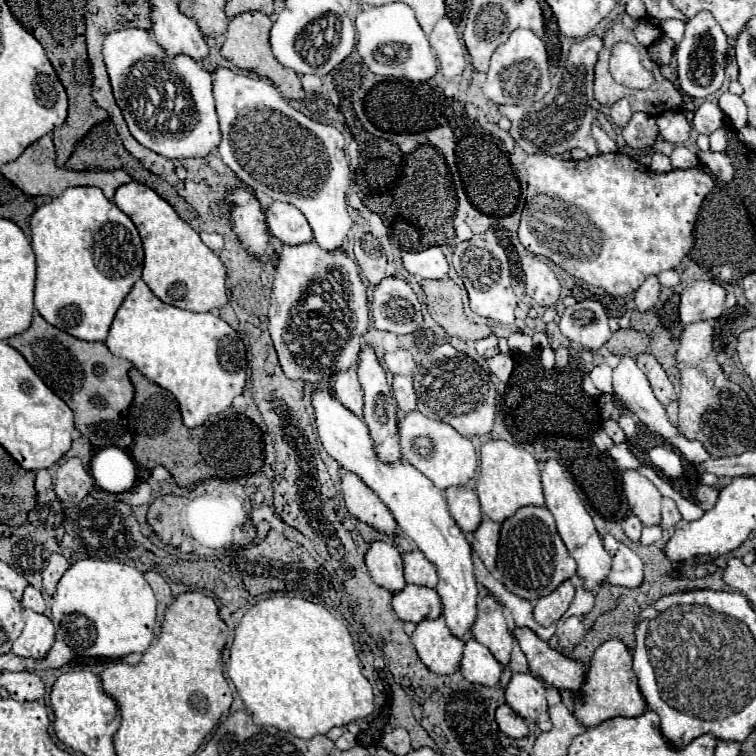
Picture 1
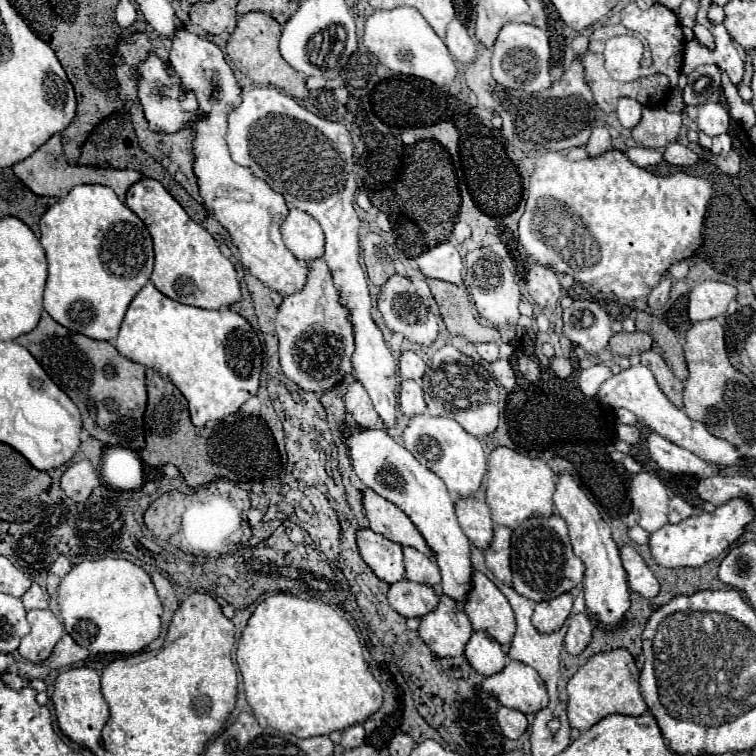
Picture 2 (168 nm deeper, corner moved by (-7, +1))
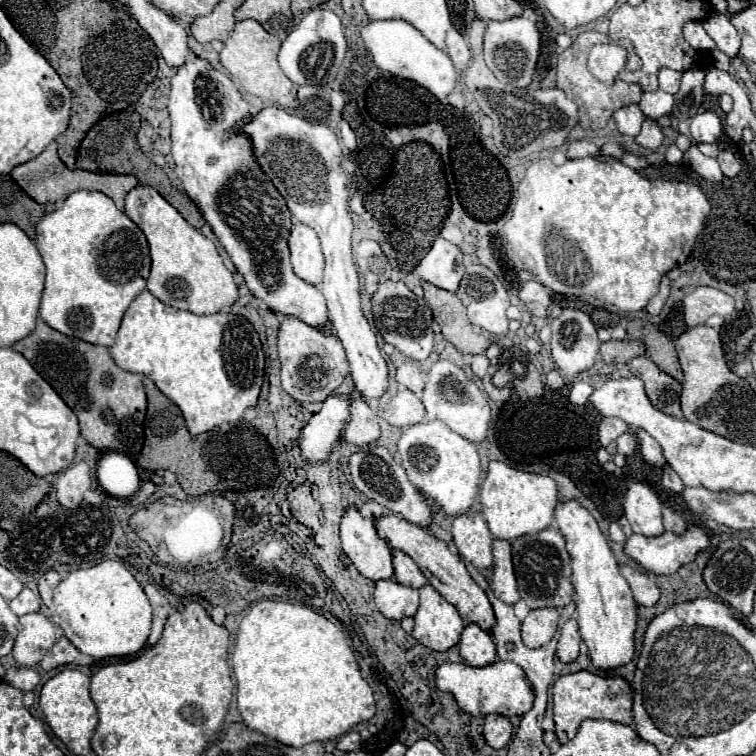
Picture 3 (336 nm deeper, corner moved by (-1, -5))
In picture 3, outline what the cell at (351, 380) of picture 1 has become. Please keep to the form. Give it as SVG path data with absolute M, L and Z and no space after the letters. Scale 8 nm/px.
M353 398L349 406L349 420L343 426L343 436L355 446L369 446L379 438L377 414L361 400Z

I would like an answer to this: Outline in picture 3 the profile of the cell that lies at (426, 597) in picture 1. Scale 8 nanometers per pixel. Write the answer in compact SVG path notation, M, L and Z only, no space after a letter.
M379 580L375 584L375 606L389 620L403 620L415 616L419 608L419 592L409 586L397 584L397 580Z

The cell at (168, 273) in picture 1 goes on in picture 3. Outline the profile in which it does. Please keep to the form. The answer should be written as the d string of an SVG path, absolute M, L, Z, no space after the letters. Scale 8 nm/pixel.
M135 186L125 198L125 214L143 230L151 248L151 274L147 290L161 302L193 314L215 314L237 300L233 274L223 266L215 244L201 236L151 186Z

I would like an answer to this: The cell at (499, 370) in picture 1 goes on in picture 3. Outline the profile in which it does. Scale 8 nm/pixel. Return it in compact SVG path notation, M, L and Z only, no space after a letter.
M491 368L491 370L483 376L485 392L487 392L487 394L489 394L489 398L491 398L491 400L495 400L495 402L507 402L507 400L509 400L509 396L511 396L511 388L509 388L509 386L505 386L505 388L497 388L497 386L493 386L493 382L491 382L493 372L495 372L495 368Z

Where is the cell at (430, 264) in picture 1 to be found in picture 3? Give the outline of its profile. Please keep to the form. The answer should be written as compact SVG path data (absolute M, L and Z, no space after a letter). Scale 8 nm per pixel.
M437 238L431 246L431 250L425 254L425 258L417 264L417 274L443 290L455 292L459 288L459 282L463 278L465 266L463 266L463 254L459 248L443 238Z

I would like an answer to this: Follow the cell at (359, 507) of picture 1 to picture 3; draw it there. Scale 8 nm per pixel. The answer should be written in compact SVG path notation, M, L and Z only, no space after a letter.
M385 514L385 516L379 516L375 518L377 522L377 534L379 538L383 538L389 548L393 550L401 550L405 554L409 554L417 566L421 568L421 572L425 574L425 578L429 580L429 584L447 600L451 602L459 616L465 620L465 622L471 622L471 624L477 624L481 630L485 632L491 632L493 626L495 626L495 612L493 612L493 606L485 594L485 590L481 586L475 584L475 580L469 576L467 568L465 568L465 562L461 560L461 556L457 554L451 554L447 544L435 536L431 536L425 528L421 526L415 526L411 522L407 522L405 518L397 516L397 514Z

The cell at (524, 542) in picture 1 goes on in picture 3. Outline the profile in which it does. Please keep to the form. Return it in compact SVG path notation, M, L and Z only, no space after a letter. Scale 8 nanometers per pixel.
M545 528L537 534L519 536L511 542L513 550L513 570L517 576L519 594L529 608L545 608L555 606L563 608L573 600L573 584L571 584L571 558L565 550L565 538L555 528Z

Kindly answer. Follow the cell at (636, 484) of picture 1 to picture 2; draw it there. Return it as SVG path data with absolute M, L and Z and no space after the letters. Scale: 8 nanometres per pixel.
M641 472L633 476L628 496L632 508L639 510L641 520L639 526L649 534L665 526L668 520L670 491L660 478L649 472Z

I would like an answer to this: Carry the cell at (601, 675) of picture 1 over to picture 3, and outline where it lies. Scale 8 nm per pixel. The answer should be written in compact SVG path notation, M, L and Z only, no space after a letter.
M587 670L561 676L553 684L553 712L555 712L555 734L561 742L571 740L581 722L589 718L605 718L621 724L633 724L633 690L623 676L599 676Z

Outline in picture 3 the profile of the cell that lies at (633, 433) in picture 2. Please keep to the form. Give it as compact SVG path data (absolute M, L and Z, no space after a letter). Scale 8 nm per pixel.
M625 432L625 434L621 434L617 438L617 450L619 450L619 454L631 456L635 452L635 448L637 448L637 442L635 442L635 436L631 432Z

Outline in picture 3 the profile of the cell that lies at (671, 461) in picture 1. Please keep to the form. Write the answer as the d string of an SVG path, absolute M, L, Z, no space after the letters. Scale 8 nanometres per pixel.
M639 430L639 432L637 432L637 442L639 442L641 456L643 456L643 460L645 460L647 464L657 466L657 468L663 468L663 466L667 464L661 446L659 446L645 430Z

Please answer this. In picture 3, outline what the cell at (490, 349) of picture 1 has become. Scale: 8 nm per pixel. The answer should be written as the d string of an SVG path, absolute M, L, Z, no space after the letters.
M477 354L477 356L471 358L471 370L473 370L475 376L483 378L485 372L487 372L487 368L489 368L489 358L485 354Z

